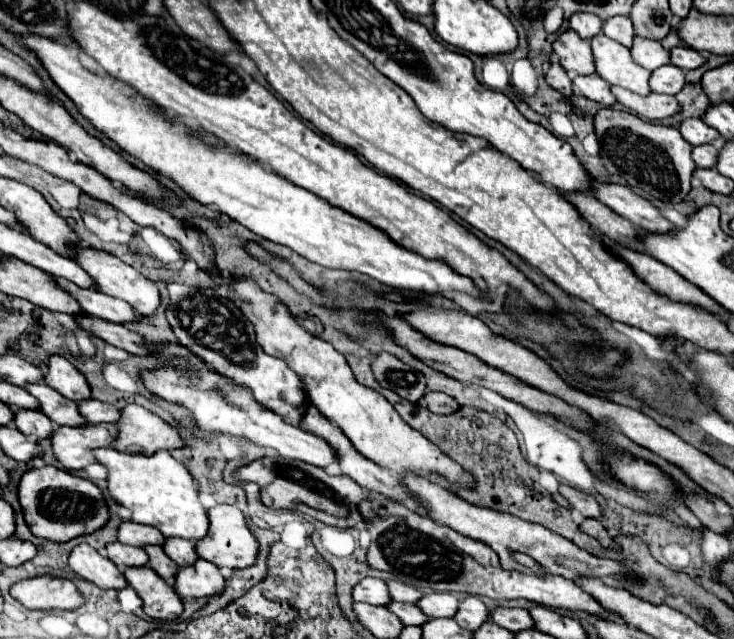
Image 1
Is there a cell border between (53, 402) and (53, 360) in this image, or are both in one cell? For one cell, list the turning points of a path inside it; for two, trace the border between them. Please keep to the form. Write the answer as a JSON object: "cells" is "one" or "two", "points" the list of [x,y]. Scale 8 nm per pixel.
{"cells":"two","points":[[42,382],[44,382],[44,385],[48,385],[48,387],[64,395],[64,397],[77,402]]}

